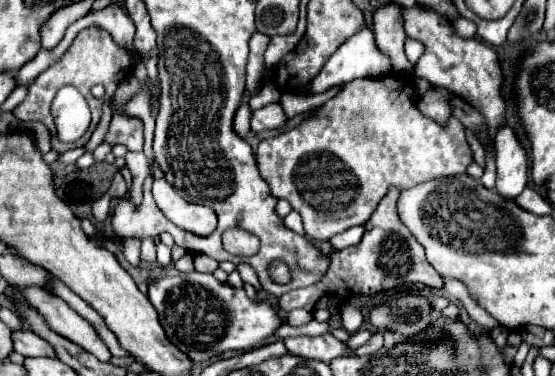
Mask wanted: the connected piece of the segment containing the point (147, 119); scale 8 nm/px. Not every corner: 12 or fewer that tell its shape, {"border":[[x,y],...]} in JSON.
{"border":[[146,87],[124,113],[142,119],[144,155],[152,159],[155,117],[150,112],[150,93]]}

